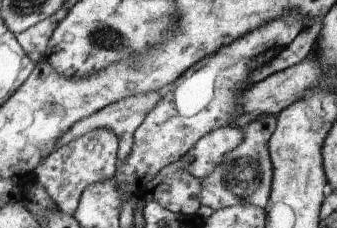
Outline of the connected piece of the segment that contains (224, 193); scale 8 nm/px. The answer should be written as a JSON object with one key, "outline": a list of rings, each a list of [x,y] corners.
{"outline":[[[262,115],[254,119],[247,125],[237,126],[241,132],[241,143],[232,152],[225,154],[225,157],[219,162],[215,171],[202,180],[202,206],[210,207],[213,211],[219,211],[236,205],[252,205],[265,209],[270,194],[270,185],[272,182],[272,167],[268,154],[268,141],[276,126],[275,115]]]}

